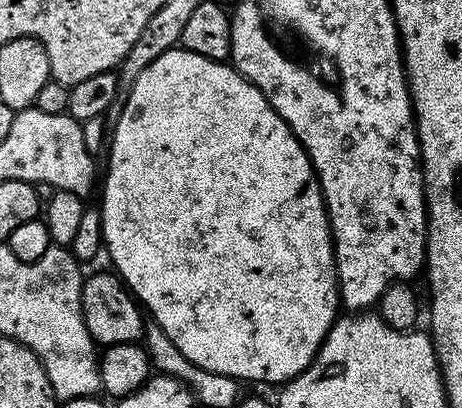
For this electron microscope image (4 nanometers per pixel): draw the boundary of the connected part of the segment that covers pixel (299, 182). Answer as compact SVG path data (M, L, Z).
M183 48L167 50L158 56L158 60L154 60L154 64L146 67L138 80L134 80L124 98L122 112L114 119L107 154L108 175L102 178L104 199L98 203L106 258L108 254L109 260L116 265L114 270L120 281L132 291L147 317L156 322L166 336L170 336L174 348L178 348L186 360L198 364L198 368L245 383L283 384L301 374L320 351L324 337L342 310L340 284L336 280L336 249L332 243L332 225L328 223L328 210L324 207L320 182L308 153L286 120L274 112L263 92L243 78L227 61L215 62Z

